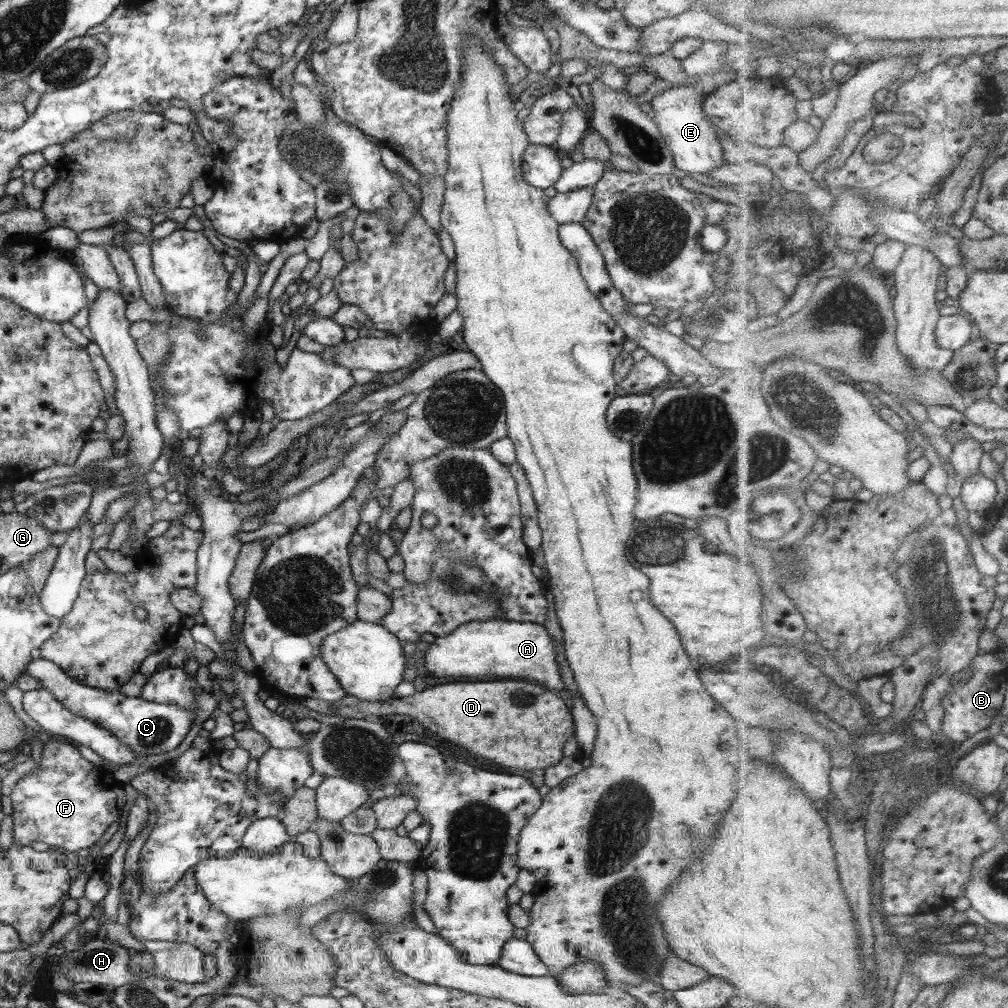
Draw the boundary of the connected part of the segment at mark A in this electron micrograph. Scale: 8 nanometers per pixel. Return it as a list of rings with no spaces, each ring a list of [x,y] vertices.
[[[473,621],[458,626],[443,637],[435,637],[422,660],[428,674],[434,678],[460,676],[464,682],[468,678],[494,674],[494,678],[508,676],[520,681],[536,680],[561,693],[565,685],[561,680],[554,641],[544,625],[532,622]]]

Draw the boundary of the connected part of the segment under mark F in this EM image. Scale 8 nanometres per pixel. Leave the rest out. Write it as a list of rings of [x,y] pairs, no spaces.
[[[45,738],[42,759],[36,763],[34,771],[27,772],[24,777],[16,781],[10,794],[13,808],[14,843],[32,846],[32,842],[43,842],[52,847],[64,848],[66,852],[90,849],[97,841],[100,841],[108,827],[122,816],[122,808],[126,806],[126,792],[123,784],[114,778],[111,771],[104,771],[82,757],[77,747],[63,738]]]

